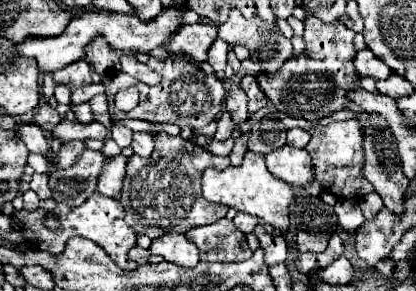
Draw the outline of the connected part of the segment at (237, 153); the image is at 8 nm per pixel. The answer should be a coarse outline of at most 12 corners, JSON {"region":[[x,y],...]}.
{"region":[[249,135],[235,139],[231,155],[231,165],[239,165],[243,161],[247,149]]}

